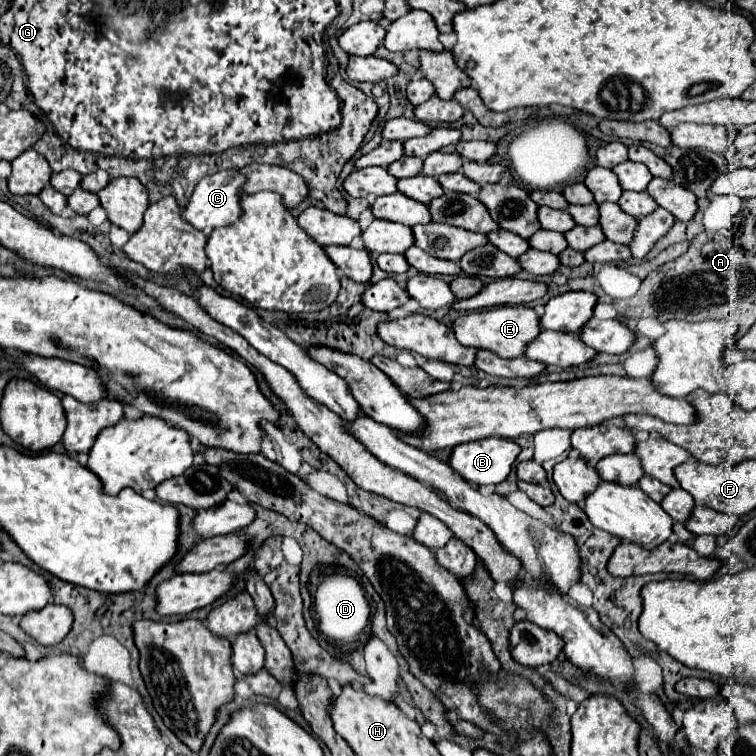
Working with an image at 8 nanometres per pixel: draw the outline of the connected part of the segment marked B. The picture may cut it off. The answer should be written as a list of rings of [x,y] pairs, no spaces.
[[[486,437],[456,445],[450,467],[474,485],[498,485],[508,477],[520,451],[520,445],[512,439]]]

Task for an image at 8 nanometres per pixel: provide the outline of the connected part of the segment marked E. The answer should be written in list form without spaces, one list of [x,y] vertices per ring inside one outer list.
[[[506,305],[506,307],[494,307],[486,311],[474,311],[468,315],[462,315],[454,321],[454,333],[456,339],[466,345],[466,347],[476,347],[476,349],[488,349],[504,359],[516,359],[522,357],[528,343],[532,343],[540,335],[540,317],[536,311],[528,305]]]

